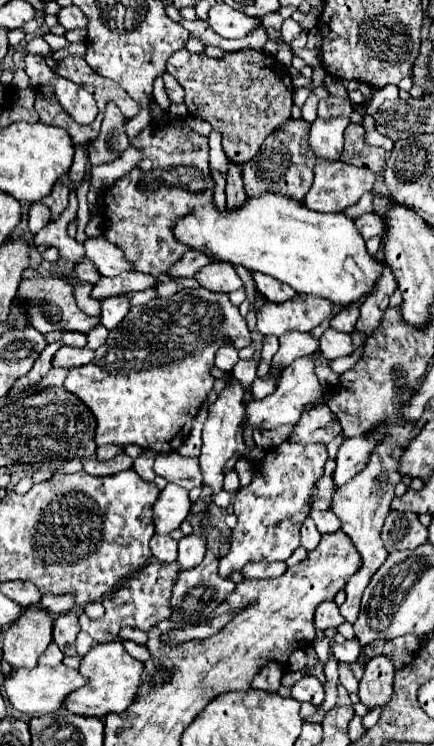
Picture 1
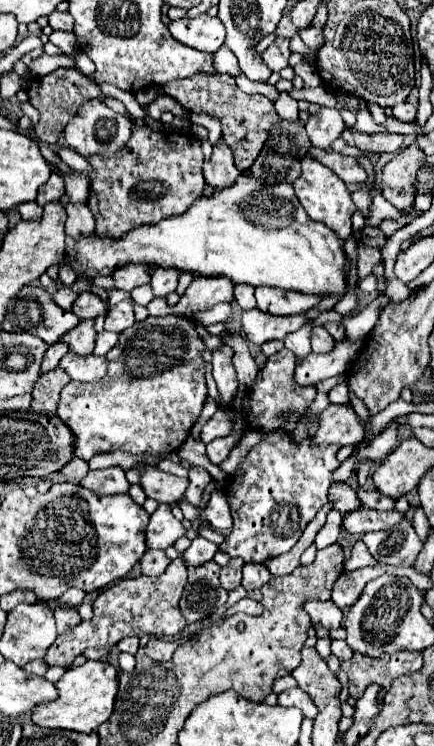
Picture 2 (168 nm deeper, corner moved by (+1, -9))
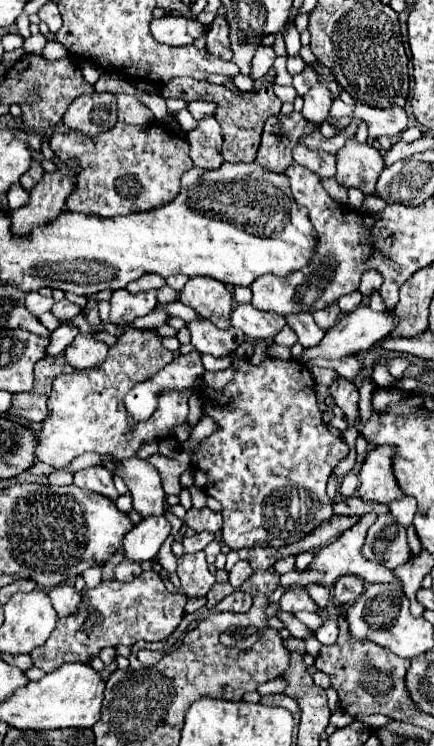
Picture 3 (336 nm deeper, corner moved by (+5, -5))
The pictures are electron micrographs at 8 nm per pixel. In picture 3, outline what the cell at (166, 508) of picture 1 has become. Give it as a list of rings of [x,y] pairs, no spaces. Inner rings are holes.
[[[144,517],[134,529],[124,537],[124,555],[132,561],[152,559],[172,531],[170,521],[160,517]]]

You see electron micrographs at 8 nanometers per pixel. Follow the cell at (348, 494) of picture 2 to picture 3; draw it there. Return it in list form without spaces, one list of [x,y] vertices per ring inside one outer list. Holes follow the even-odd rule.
[[[346,497],[342,501],[336,501],[334,503],[334,513],[336,515],[356,515],[356,517],[362,517],[366,513],[388,513],[388,505],[382,505],[382,503],[372,503],[372,501],[364,501],[360,497]]]

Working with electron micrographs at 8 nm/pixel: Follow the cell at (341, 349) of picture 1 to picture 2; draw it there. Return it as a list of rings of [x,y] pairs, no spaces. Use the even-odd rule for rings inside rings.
[[[322,325],[312,327],[310,341],[312,341],[312,351],[316,351],[316,353],[328,353],[328,349],[332,349],[332,345],[336,343]]]

